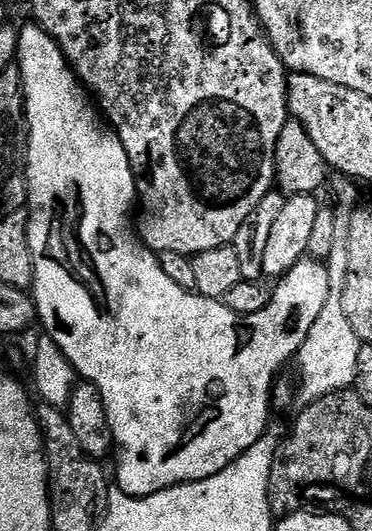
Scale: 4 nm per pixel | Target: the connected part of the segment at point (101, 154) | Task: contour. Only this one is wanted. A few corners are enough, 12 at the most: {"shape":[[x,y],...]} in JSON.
{"shape":[[18,34],[37,319],[104,398],[117,487],[220,474],[329,296],[164,274],[128,154]]}

